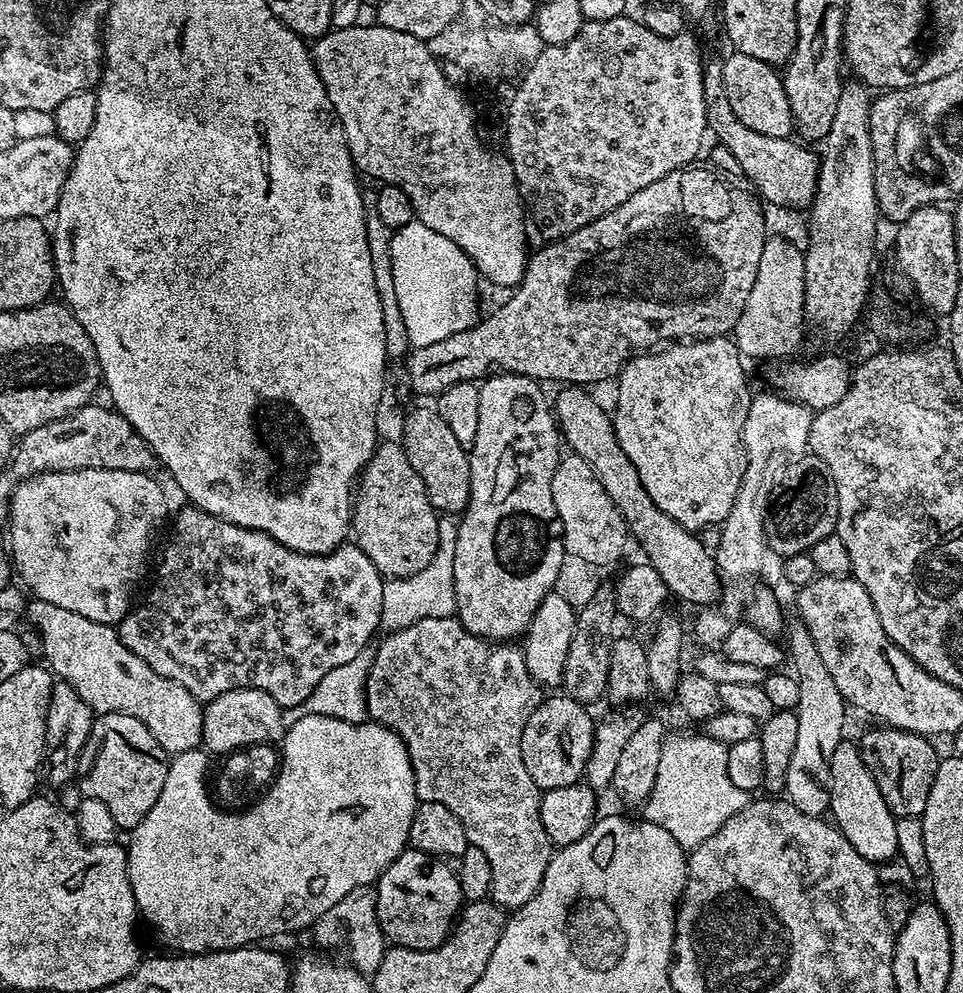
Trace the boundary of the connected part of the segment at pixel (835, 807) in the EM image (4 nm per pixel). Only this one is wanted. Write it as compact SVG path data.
M841 740L830 758L830 816L846 842L850 842L850 846L854 846L854 850L858 850L862 858L880 866L883 865L883 860L897 855L897 817L886 806L886 798L882 798L882 793L878 791L878 782L874 782L870 770L866 770L866 762L862 762L859 747L853 741L851 744L850 740Z

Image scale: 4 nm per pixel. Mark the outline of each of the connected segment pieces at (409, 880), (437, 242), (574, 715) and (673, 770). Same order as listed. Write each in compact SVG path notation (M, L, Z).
M409 847L376 881L376 913L380 929L384 931L384 939L389 945L410 950L434 950L447 938L452 930L456 917L460 914L462 897L460 895L460 878L455 871L447 868L443 859L420 852L414 847Z
M415 219L392 232L390 258L394 274L394 294L398 298L398 310L402 310L402 322L406 326L408 343L412 348L434 346L434 342L442 342L442 338L450 338L477 323L476 280L478 281L478 273L472 264L472 259L458 246L454 246L450 238L437 234L436 231L430 230L430 226Z
M567 694L541 699L522 730L522 762L541 790L581 783L594 742L594 716L583 703Z
M705 734L672 736L664 741L662 758L658 762L658 778L654 790L642 805L643 819L662 826L678 846L691 850L706 842L734 814L750 803L749 793L738 790L726 774L728 750L725 744Z

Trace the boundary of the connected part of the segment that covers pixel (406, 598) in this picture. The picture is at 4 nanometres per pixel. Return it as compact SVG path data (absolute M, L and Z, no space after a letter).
M452 518L440 520L440 545L426 570L401 580L389 579L382 590L382 614L380 628L396 632L422 618L456 616L456 591L454 590L454 546L456 545L457 521Z

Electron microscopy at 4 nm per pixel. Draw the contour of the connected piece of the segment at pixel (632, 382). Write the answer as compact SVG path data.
M715 336L709 340L689 340L687 342L672 342L663 350L649 350L632 357L621 370L616 384L616 412L611 413L612 425L618 438L618 446L626 450L626 458L634 462L634 470L638 470L638 478L642 478L642 486L646 494L671 520L682 525L688 532L703 533L703 528L711 524L723 525L724 519L730 514L730 506L738 498L738 490L742 486L742 476L746 474L746 450L744 449L744 427L746 414L750 410L750 402L754 395L753 389L748 389L748 376L744 373L745 361L740 355L735 339L728 336Z

